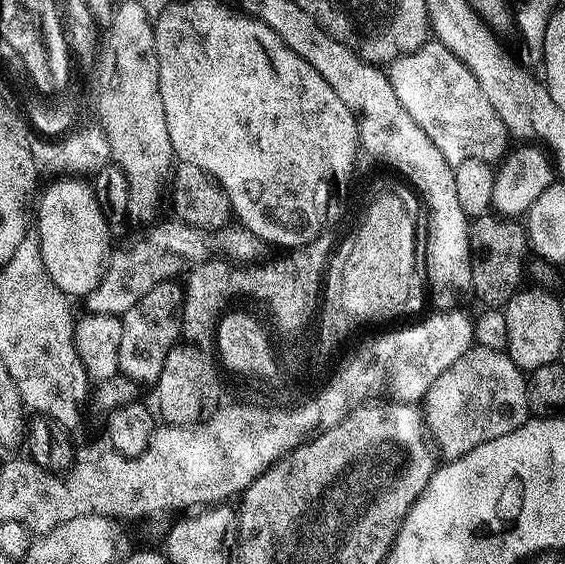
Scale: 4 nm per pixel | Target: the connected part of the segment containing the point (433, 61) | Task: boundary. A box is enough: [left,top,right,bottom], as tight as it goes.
[387,41,510,165]

